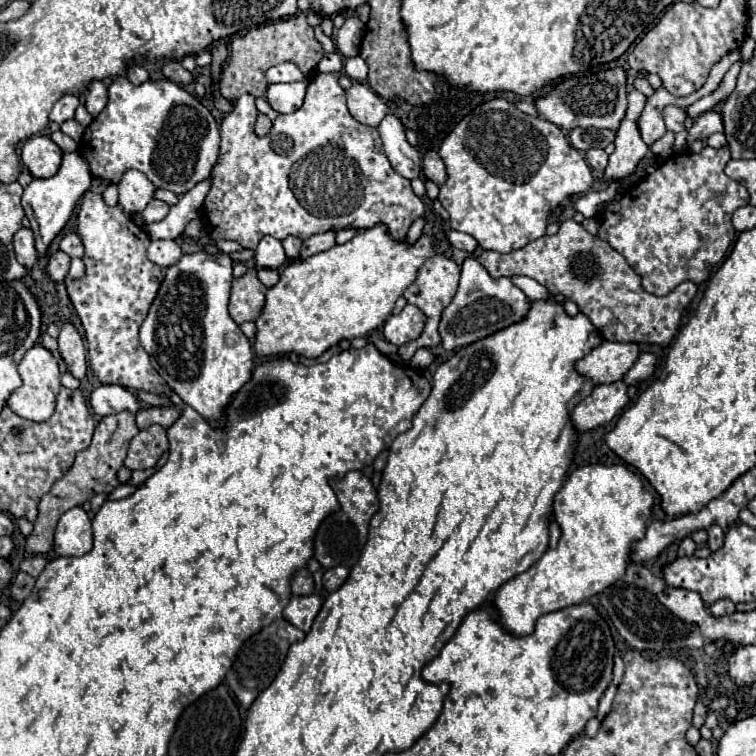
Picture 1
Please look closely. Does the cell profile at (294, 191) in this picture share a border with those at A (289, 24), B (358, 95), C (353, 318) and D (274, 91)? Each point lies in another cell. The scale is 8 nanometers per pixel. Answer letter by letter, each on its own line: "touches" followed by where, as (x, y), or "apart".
A: touches (246, 93)
B: touches (354, 117)
C: touches (386, 227)
D: touches (302, 102)

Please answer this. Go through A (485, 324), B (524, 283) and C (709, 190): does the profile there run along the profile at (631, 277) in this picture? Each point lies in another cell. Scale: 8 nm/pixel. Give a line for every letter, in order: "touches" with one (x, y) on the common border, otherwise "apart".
A: touches (488, 271)
B: touches (534, 279)
C: touches (638, 273)

